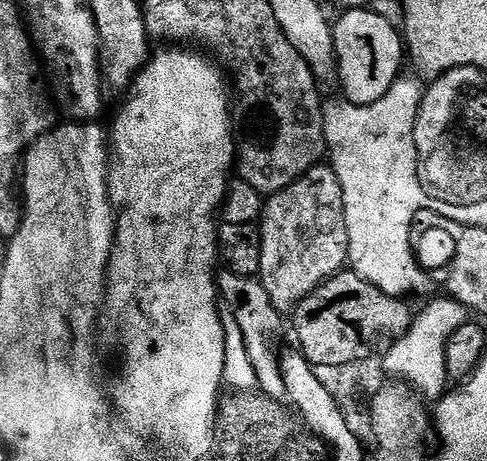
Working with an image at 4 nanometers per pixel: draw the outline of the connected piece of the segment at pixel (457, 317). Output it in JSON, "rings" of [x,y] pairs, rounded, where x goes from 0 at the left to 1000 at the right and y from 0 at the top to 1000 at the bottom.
{"rings":[[[912,646],[914,651],[889,651],[867,677],[858,675],[848,690],[848,705],[832,722],[813,731],[799,755],[799,766],[789,766],[789,805],[793,818],[815,829],[830,829],[856,855],[881,872],[895,872],[914,857],[926,826],[918,811],[918,742],[943,707],[959,701],[959,672],[938,651]]]}

